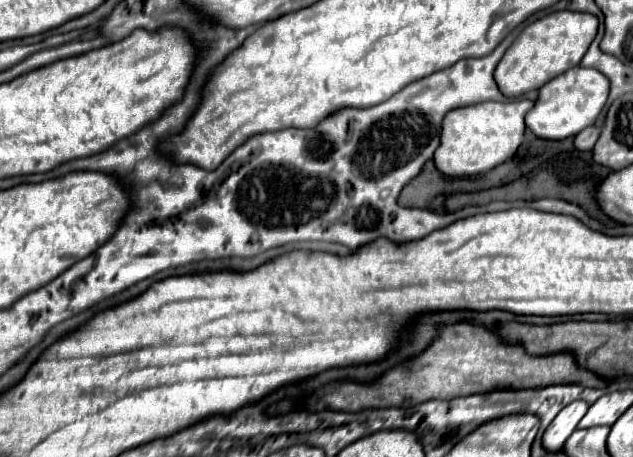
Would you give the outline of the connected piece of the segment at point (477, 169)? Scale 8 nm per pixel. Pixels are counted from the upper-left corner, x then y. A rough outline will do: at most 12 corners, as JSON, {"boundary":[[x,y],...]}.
{"boundary":[[532,100],[482,102],[442,122],[436,168],[482,176],[524,142]]}

